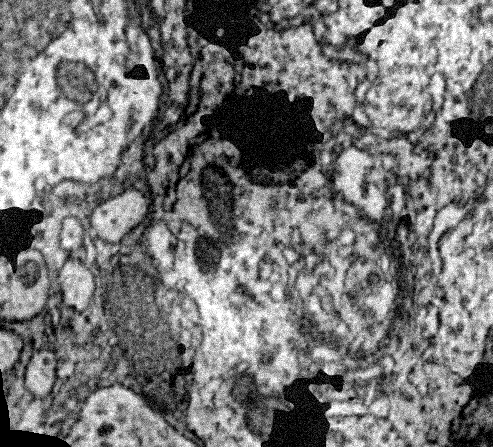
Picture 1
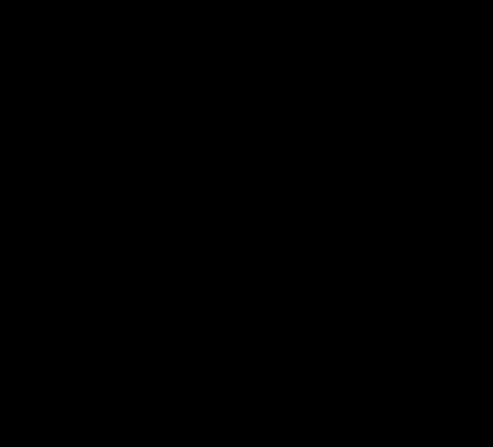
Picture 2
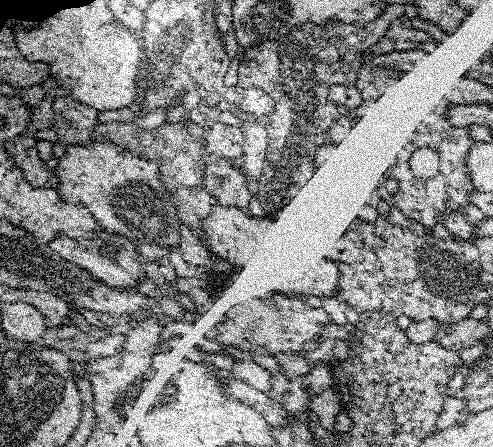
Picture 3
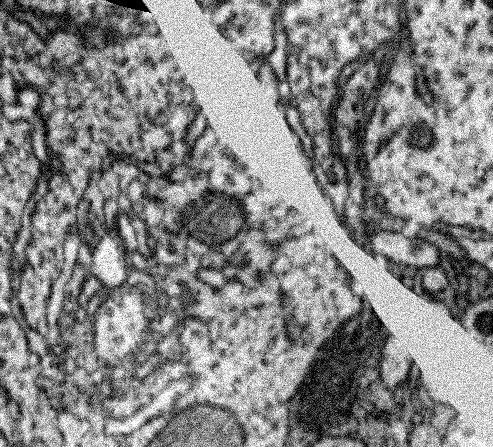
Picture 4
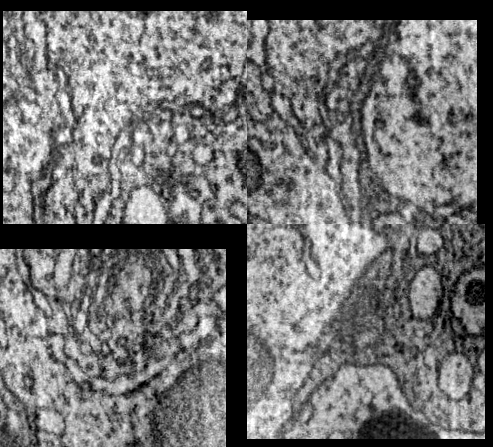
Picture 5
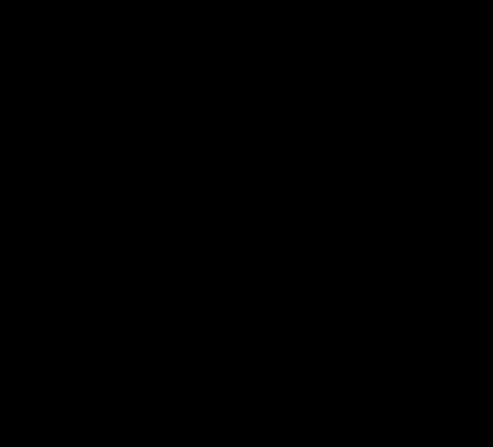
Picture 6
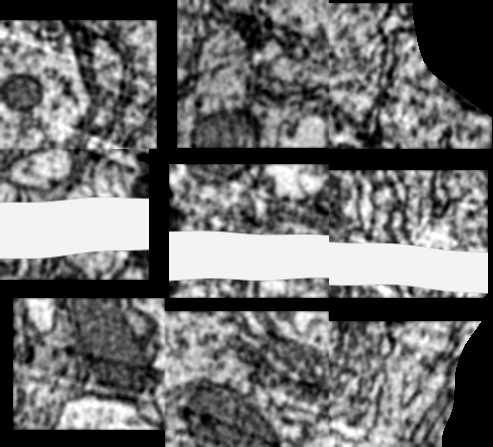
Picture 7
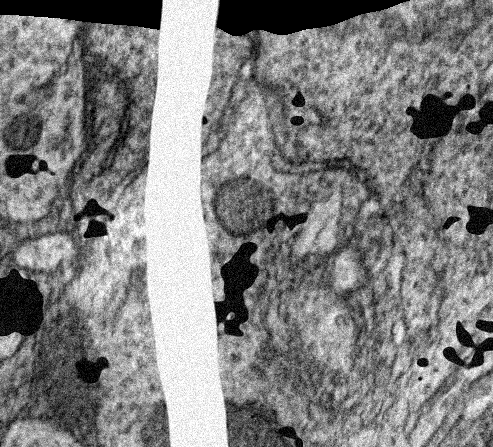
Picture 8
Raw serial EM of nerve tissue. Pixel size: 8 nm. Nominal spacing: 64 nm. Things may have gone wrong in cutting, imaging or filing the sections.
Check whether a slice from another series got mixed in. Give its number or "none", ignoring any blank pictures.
3

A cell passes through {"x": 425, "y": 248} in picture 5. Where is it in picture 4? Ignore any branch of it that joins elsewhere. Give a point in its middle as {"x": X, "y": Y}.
{"x": 434, "y": 277}

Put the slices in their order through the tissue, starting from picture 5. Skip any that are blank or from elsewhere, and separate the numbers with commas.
5, 4, 8, 7, 1

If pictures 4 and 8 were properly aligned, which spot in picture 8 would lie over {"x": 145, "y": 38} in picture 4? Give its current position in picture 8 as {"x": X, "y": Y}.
{"x": 352, "y": 45}

